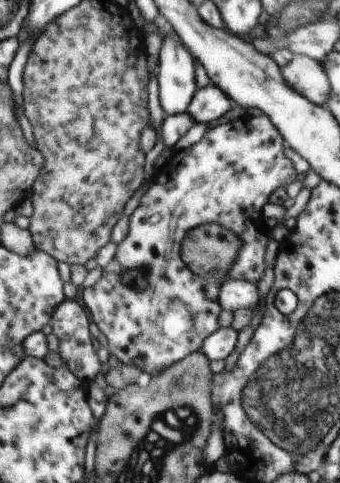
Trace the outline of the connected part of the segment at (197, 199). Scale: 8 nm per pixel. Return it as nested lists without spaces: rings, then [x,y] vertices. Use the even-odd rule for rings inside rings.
[[[259,115],[259,117],[251,117],[251,116],[242,116],[240,118],[237,118],[236,120],[233,120],[231,122],[227,122],[225,124],[217,125],[211,129],[206,130],[206,132],[202,135],[202,137],[197,141],[196,143],[192,144],[188,148],[185,148],[181,151],[172,152],[171,157],[169,157],[166,161],[166,163],[156,170],[154,173],[154,176],[152,177],[152,182],[149,185],[149,188],[147,191],[145,191],[145,195],[143,195],[140,205],[130,214],[129,216],[129,231],[125,238],[116,245],[116,252],[113,256],[113,259],[101,270],[101,277],[90,287],[82,289],[81,291],[81,299],[80,301],[83,301],[83,305],[85,305],[85,309],[89,311],[89,315],[91,315],[91,321],[95,323],[96,327],[99,329],[101,336],[102,336],[102,343],[104,343],[106,349],[108,350],[109,355],[113,355],[117,361],[119,361],[120,364],[125,364],[129,366],[135,366],[139,371],[141,371],[143,377],[147,378],[149,376],[157,376],[159,372],[163,372],[165,369],[169,368],[171,364],[177,363],[179,360],[182,360],[184,357],[187,357],[187,355],[192,354],[193,352],[196,352],[202,347],[203,341],[205,341],[206,337],[210,335],[210,333],[213,333],[218,327],[218,313],[221,309],[221,305],[219,305],[218,301],[218,292],[220,289],[221,283],[225,281],[225,279],[231,279],[231,280],[245,280],[248,282],[251,282],[256,285],[257,281],[259,281],[259,277],[261,277],[261,273],[263,273],[263,267],[265,267],[265,261],[263,261],[263,253],[265,253],[265,241],[267,241],[268,237],[265,237],[261,231],[259,231],[259,225],[257,225],[257,221],[261,219],[261,207],[265,207],[265,203],[267,203],[267,197],[271,195],[271,191],[273,189],[277,189],[277,187],[283,187],[286,186],[288,183],[291,183],[293,181],[293,173],[295,173],[295,169],[293,169],[293,165],[291,165],[291,161],[283,155],[283,140],[281,137],[279,137],[279,132],[276,129],[275,125],[273,123],[269,123],[270,118],[265,117],[265,115]],[[203,223],[219,223],[219,225],[222,225],[223,227],[226,227],[230,232],[233,232],[241,241],[241,247],[238,249],[236,258],[234,259],[233,265],[228,272],[228,277],[224,278],[223,280],[216,280],[213,278],[204,278],[203,276],[199,277],[198,275],[195,275],[192,271],[189,271],[185,266],[184,263],[181,261],[179,250],[180,250],[180,243],[183,239],[183,236],[187,231],[190,229],[193,229],[194,227],[197,227],[198,225],[201,225]],[[127,268],[144,268],[144,271],[146,272],[148,284],[145,289],[138,290],[135,288],[131,288],[130,286],[126,286],[122,284],[122,281],[120,280],[120,273]]]

